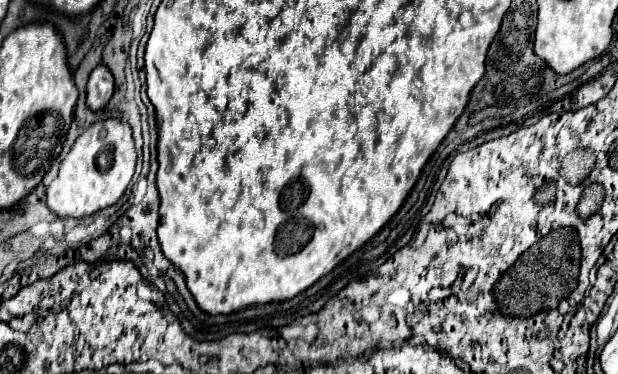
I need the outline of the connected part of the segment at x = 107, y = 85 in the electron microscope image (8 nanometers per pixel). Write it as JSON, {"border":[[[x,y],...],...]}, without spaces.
{"border":[[[100,64],[92,70],[90,78],[88,78],[88,98],[86,104],[90,110],[100,110],[108,104],[108,100],[114,94],[114,76],[110,74],[110,70]]]}

